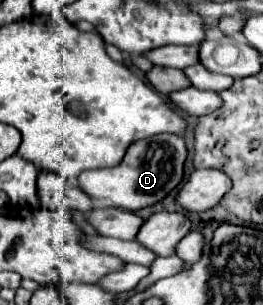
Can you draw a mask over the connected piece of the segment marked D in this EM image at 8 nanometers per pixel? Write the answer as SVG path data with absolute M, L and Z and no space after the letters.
M159 133L147 139L131 143L125 157L115 167L83 171L77 183L83 193L95 201L111 201L111 205L127 211L137 211L161 201L169 191L173 191L183 179L183 163L187 157L185 141L181 135Z

